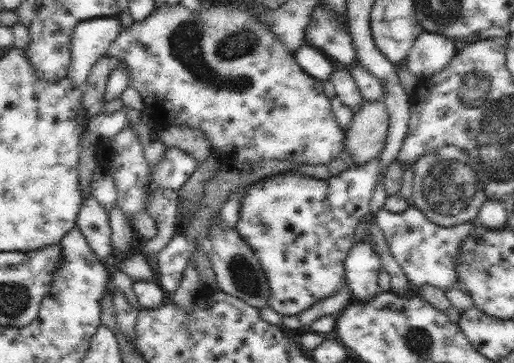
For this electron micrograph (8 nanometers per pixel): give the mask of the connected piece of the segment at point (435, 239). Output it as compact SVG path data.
M410 206L399 214L383 208L373 215L375 222L384 232L395 261L412 284L412 288L421 288L426 284L436 286L444 292L459 288L460 282L455 267L460 259L460 250L464 240L467 240L474 231L473 221L456 224L452 227L441 227L429 221L425 217L425 213L414 206Z

